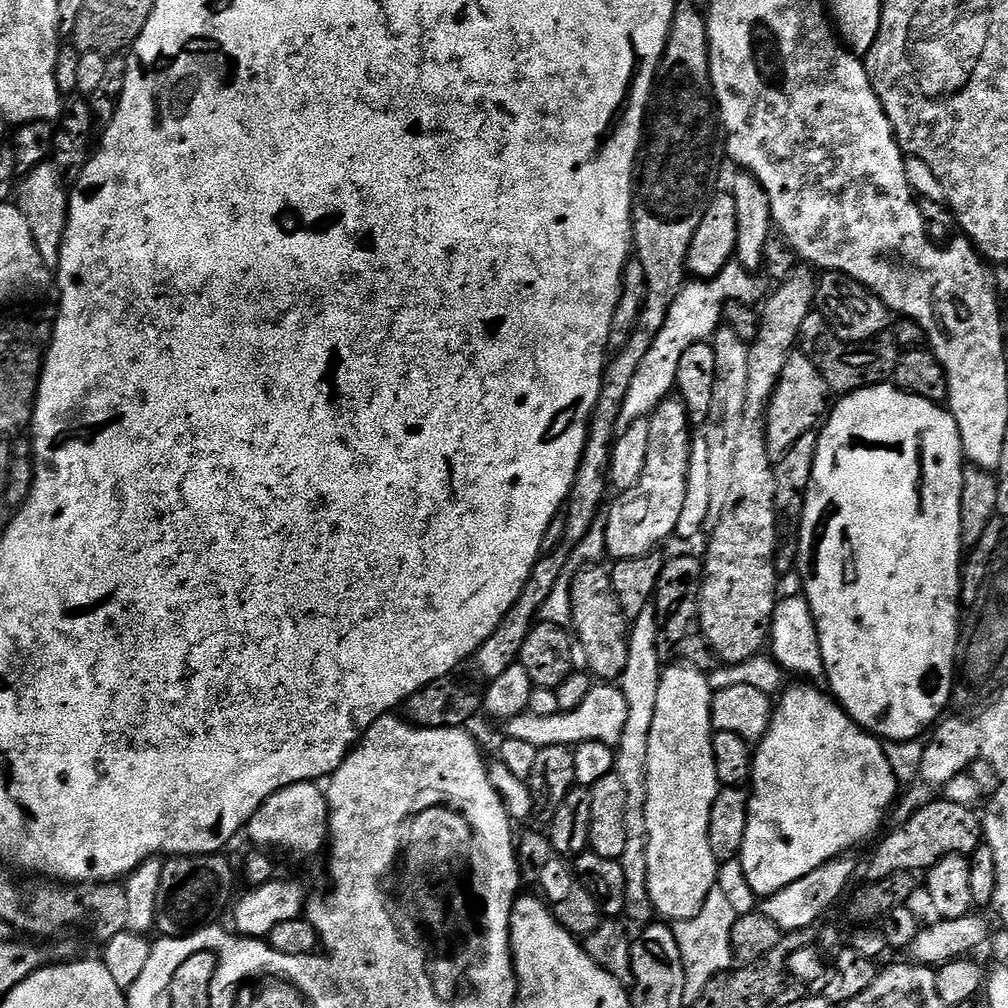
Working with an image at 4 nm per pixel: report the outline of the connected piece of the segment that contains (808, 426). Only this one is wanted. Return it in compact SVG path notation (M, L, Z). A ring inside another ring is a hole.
M793 351L786 366L782 366L778 386L774 390L772 401L768 403L766 450L773 462L779 462L788 453L790 446L802 438L802 434L813 431L825 419L830 408L828 396L830 397L830 389L826 378L818 374L818 366L814 366L814 362L810 362L810 358L806 358L803 352Z

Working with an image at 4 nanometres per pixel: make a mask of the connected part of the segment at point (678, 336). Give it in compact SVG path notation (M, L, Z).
M732 262L712 280L692 280L685 283L673 305L670 306L662 329L654 338L653 345L647 350L645 357L642 358L642 363L638 365L638 369L630 381L626 400L624 400L622 410L619 412L617 424L619 429L629 428L633 422L645 419L655 411L661 401L671 395L675 389L678 362L681 361L682 354L691 345L705 343L711 339L716 329L721 327L724 307L730 300L754 301L756 284L751 278L753 277L738 263Z

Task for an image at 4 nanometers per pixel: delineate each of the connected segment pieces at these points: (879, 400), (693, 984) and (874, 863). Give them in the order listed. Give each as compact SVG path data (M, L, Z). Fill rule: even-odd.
M891 383L859 388L856 392L849 392L837 400L840 401L837 404L835 401L818 432L812 481L808 493L804 496L804 514L798 521L800 544L798 543L796 548L795 571L800 572L801 578L804 579L802 594L807 598L816 619L818 638L821 644L825 645L822 650L822 662L831 695L864 731L871 732L873 736L885 741L914 740L923 737L923 732L927 733L945 715L944 707L954 700L956 647L960 644L962 627L960 507L966 467L963 443L960 441L956 419L947 407L903 392ZM831 644L848 644L848 648L840 648L835 652Z
M714 887L706 894L702 908L693 917L677 920L671 925L685 970L685 1001L698 999L715 976L733 967L731 936L736 917L736 912L722 894L722 890Z
M943 798L929 799L903 821L875 850L869 864L869 881L895 877L898 872L926 872L952 853L970 856L982 842L982 820L971 808Z

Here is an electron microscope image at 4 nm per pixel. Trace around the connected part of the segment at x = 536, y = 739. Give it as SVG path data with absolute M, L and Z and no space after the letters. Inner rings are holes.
M600 682L592 687L590 694L578 706L569 712L556 711L553 716L539 716L533 712L523 712L520 716L510 718L506 722L507 739L518 742L530 742L530 746L545 748L566 744L577 746L582 743L602 743L615 746L618 738L622 738L622 730L626 727L626 698L619 687L608 682Z

